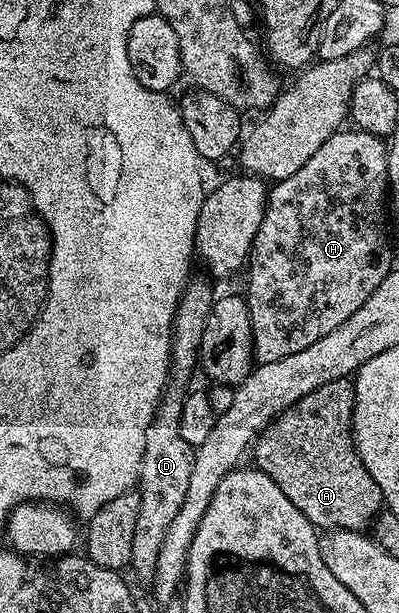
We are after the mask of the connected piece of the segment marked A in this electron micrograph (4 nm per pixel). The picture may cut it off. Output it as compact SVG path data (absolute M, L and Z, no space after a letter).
M349 378L331 380L315 392L307 392L295 404L288 406L279 417L274 418L260 434L251 447L251 458L255 461L256 469L261 470L275 484L279 484L283 496L291 500L307 516L307 520L316 526L318 531L359 530L372 527L373 519L381 513L383 503L379 484L371 480L371 472L363 464L357 446L353 442L353 405L355 392Z

